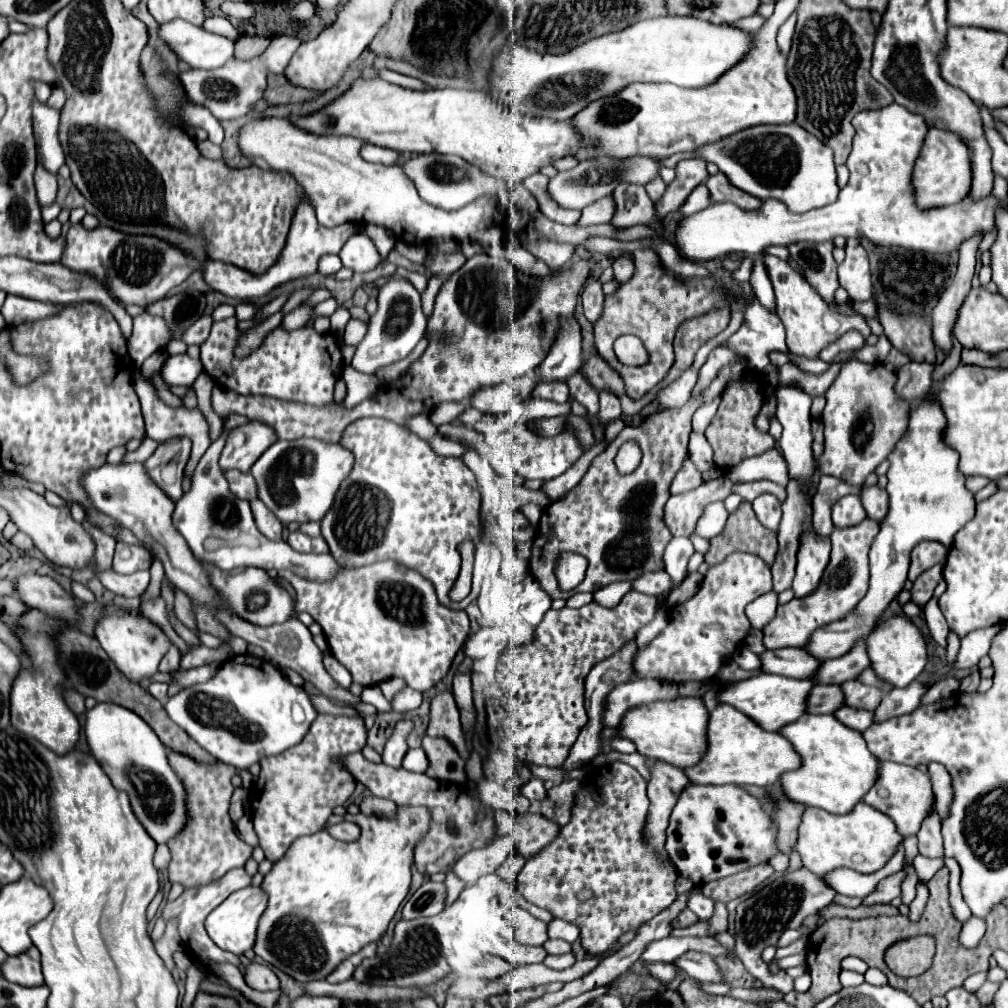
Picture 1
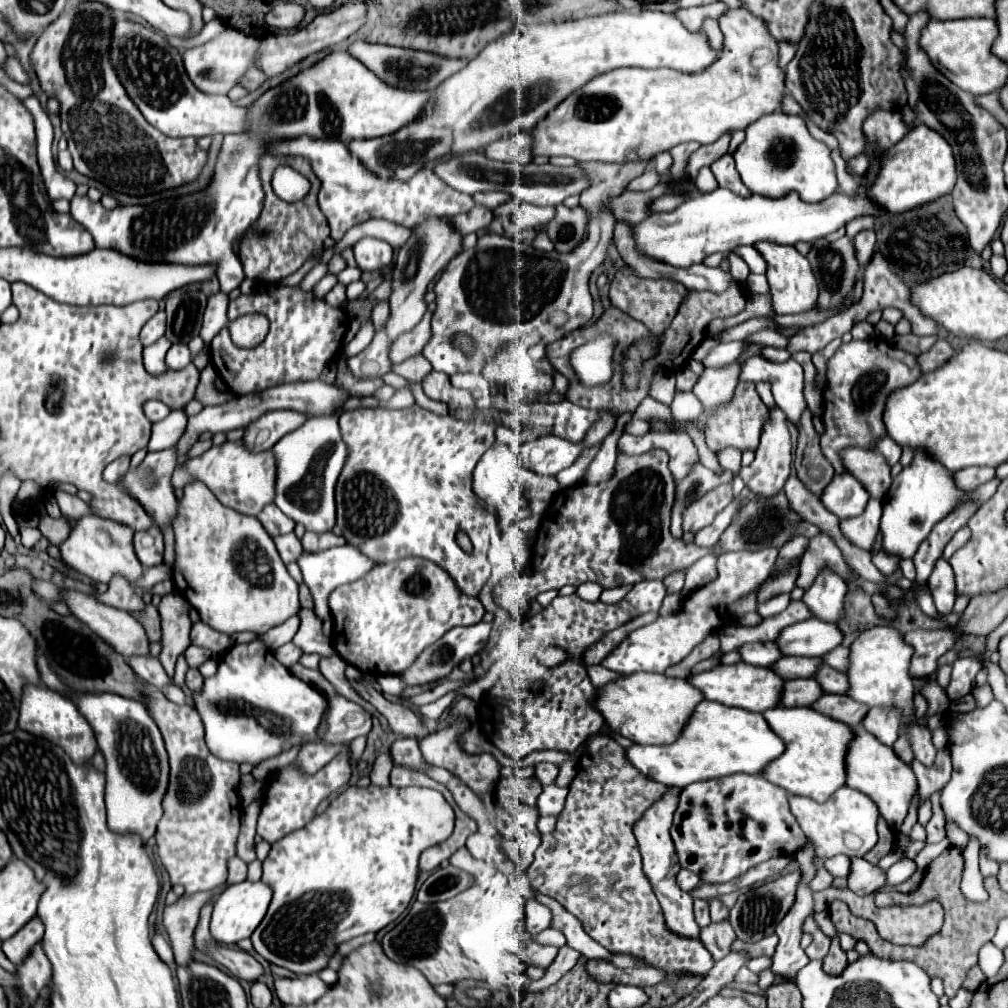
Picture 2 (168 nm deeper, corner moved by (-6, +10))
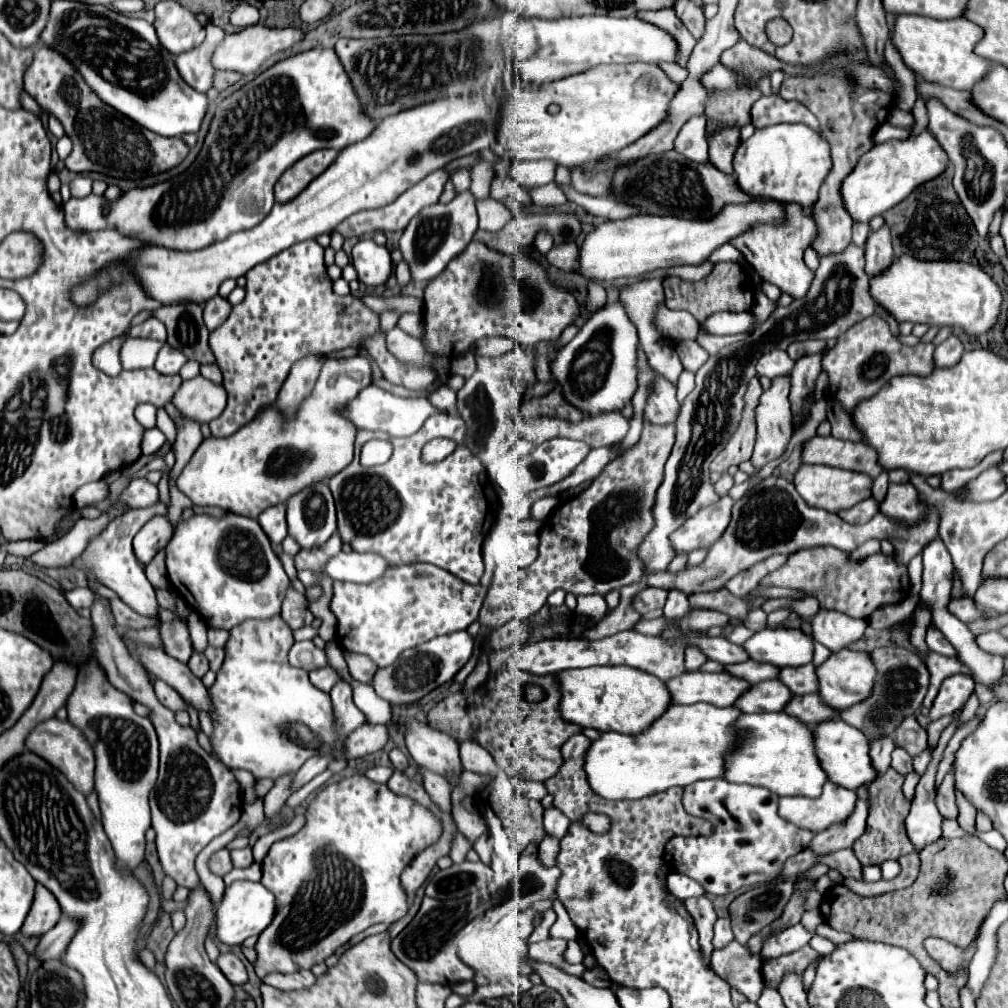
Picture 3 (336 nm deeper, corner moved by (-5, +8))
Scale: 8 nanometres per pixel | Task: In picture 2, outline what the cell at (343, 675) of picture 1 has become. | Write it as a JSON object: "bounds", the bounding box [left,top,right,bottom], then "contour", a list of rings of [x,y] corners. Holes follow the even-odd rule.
{"bounds":[294,608,336,658],"contour":[[[302,608],[298,612],[300,616],[300,630],[294,636],[294,644],[304,652],[304,654],[318,654],[322,658],[334,656],[336,650],[332,646],[332,640],[322,634],[322,622],[316,618],[312,610]]]}

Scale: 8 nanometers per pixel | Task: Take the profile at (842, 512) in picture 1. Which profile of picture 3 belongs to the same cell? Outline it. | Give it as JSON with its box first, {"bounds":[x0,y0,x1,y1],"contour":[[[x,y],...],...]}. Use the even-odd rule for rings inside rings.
{"bounds":[793,464,871,512],"contour":[[[801,464],[799,470],[793,476],[793,484],[797,492],[803,496],[803,500],[809,506],[823,508],[827,512],[841,512],[851,506],[855,506],[861,500],[871,498],[871,476],[863,472],[853,472],[853,470],[841,470],[841,468],[831,468],[831,466],[807,466]]]}

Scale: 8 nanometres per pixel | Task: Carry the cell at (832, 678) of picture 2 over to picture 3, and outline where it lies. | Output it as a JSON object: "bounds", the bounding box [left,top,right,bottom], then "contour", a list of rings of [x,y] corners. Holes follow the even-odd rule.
{"bounds":[779,664,817,694],"contour":[[[813,664],[797,666],[797,668],[781,668],[779,682],[783,682],[793,694],[813,694],[817,692],[817,674]]]}

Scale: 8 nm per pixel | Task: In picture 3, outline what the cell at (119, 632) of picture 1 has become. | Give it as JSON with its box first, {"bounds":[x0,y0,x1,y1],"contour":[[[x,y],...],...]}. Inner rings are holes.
{"bounds":[153,680,187,712],"contour":[[[155,680],[153,688],[155,688],[157,698],[161,700],[161,704],[165,704],[165,708],[169,708],[171,712],[187,710],[185,700],[183,700],[183,698],[177,694],[177,690],[173,690],[169,684],[165,684],[165,682],[161,682],[161,680]]]}

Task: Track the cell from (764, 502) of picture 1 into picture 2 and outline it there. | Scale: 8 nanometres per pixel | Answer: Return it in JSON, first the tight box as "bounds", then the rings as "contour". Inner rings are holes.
{"bounds":[738,408,792,498],"contour":[[[774,408],[770,410],[770,422],[764,426],[764,432],[760,436],[756,460],[748,468],[740,468],[738,476],[754,494],[764,498],[774,498],[774,494],[780,494],[780,490],[784,488],[784,482],[790,474],[790,462],[792,462],[792,444],[790,444],[788,420],[780,408]]]}

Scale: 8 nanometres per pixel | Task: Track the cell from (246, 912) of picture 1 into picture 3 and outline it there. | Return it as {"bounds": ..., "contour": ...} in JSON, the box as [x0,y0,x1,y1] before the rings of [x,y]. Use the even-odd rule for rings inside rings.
{"bounds":[217,880,275,944],"contour":[[[237,880],[227,890],[223,900],[217,906],[217,938],[227,944],[243,944],[245,938],[261,934],[275,914],[275,898],[273,892],[269,892],[261,882],[251,880]]]}

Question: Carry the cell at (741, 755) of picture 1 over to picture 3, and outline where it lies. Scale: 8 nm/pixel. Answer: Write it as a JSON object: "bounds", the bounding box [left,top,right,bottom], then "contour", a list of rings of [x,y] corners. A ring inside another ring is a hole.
{"bounds":[585,704,739,800],"contour":[[[691,704],[691,706],[669,706],[665,714],[661,714],[655,724],[651,724],[641,734],[619,734],[619,732],[603,732],[597,740],[591,742],[585,752],[585,776],[595,794],[607,800],[641,800],[645,796],[653,796],[673,786],[687,786],[697,780],[719,778],[723,774],[725,754],[737,740],[737,732],[733,730],[733,722],[739,718],[737,708],[717,708],[713,704]]]}

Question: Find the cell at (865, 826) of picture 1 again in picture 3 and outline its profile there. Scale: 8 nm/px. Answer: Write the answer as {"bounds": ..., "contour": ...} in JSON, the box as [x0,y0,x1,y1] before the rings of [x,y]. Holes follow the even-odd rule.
{"bounds":[779,780,857,832],"contour":[[[827,780],[819,798],[779,798],[779,816],[799,828],[821,832],[833,822],[843,822],[855,808],[857,794]]]}

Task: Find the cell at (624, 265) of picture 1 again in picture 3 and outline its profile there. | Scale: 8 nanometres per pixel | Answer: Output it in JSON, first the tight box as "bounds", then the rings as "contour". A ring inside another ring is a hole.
{"bounds":[584,283,607,314],"contour":[[[592,283],[588,288],[587,302],[584,303],[585,311],[593,314],[597,308],[604,306],[606,297],[607,293],[605,289],[597,283]]]}

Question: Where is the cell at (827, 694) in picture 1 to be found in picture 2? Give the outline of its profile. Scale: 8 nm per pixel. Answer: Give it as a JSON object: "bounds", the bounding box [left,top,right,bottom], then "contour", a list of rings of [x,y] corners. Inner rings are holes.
{"bounds":[782,678,822,706],"contour":[[[814,678],[808,680],[788,680],[784,684],[784,692],[782,692],[782,706],[812,706],[820,696],[822,696],[822,688],[818,686],[818,682]]]}

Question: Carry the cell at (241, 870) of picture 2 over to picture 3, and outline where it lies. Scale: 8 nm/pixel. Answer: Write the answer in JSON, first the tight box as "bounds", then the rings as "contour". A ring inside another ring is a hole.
{"bounds":[209,848,233,874],"contour":[[[223,848],[223,850],[217,850],[211,858],[209,858],[209,870],[213,874],[227,874],[231,872],[233,864],[231,864],[231,856],[229,856],[229,850]]]}

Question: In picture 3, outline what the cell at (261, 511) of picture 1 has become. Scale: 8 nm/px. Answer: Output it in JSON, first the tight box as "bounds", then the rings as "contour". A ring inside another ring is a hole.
{"bounds":[257,504,287,546],"contour":[[[277,504],[277,506],[267,508],[265,512],[259,514],[257,520],[259,520],[261,528],[265,530],[265,534],[269,536],[273,546],[283,542],[285,528],[287,528],[287,522],[285,522],[285,504]]]}

